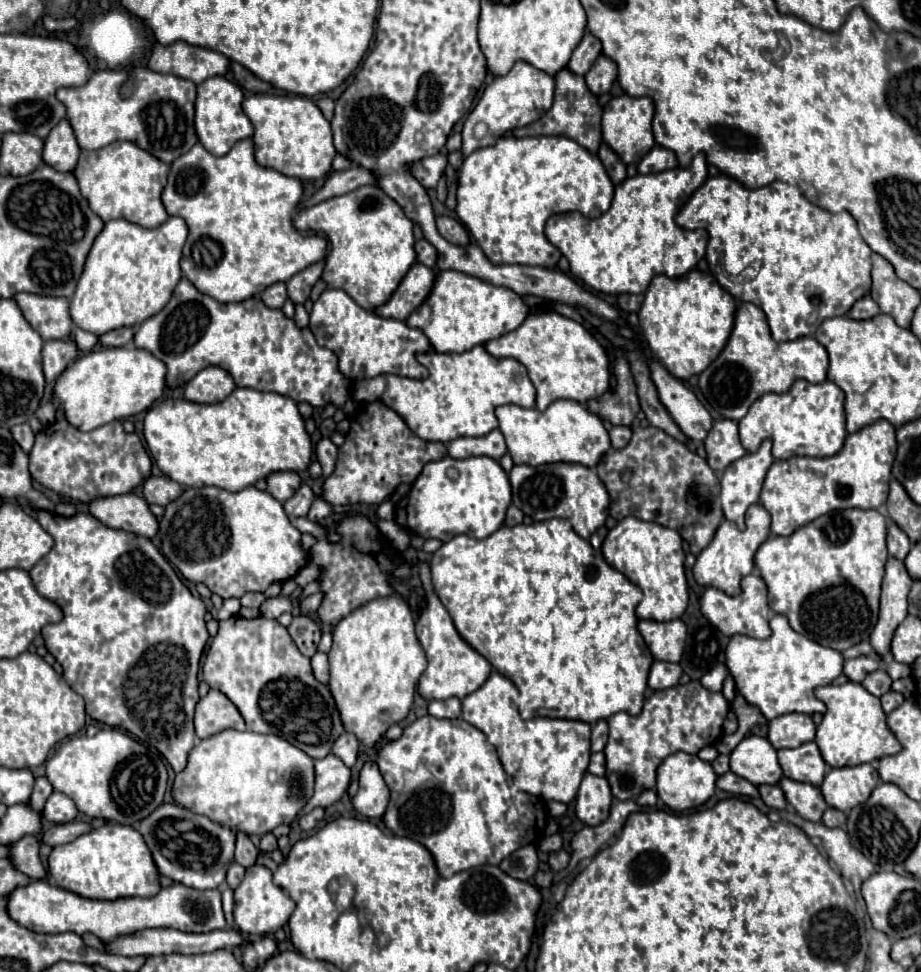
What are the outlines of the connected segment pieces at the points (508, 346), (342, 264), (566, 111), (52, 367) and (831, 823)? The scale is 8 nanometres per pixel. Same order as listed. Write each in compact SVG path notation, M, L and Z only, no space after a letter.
M554 311L528 315L518 329L502 335L500 339L492 339L484 347L494 357L512 357L526 365L528 375L538 391L538 411L544 411L552 401L558 399L586 403L604 395L610 387L610 369L604 347L580 323Z
M364 185L308 207L296 215L294 225L302 231L324 233L330 239L332 251L326 257L322 281L328 289L342 289L344 283L352 283L352 299L366 311L388 303L408 269L416 263L412 221L378 185Z
M568 69L558 71L554 75L554 79L556 79L556 95L554 95L554 105L550 107L550 111L546 111L546 115L542 115L538 121L534 121L534 123L530 123L526 127L518 127L512 133L516 137L564 135L564 137L574 139L576 143L580 143L588 151L596 153L600 143L602 143L602 129L600 129L602 107L598 105L598 97L588 89L588 85L586 85L582 75L574 75Z
M46 341L42 349L44 357L44 375L48 383L54 383L56 377L78 357L78 347L74 341Z
M828 807L828 809L826 809L826 813L824 813L822 823L824 823L826 827L840 827L840 825L844 825L844 823L846 823L846 813L842 813L842 811L838 811L838 809Z

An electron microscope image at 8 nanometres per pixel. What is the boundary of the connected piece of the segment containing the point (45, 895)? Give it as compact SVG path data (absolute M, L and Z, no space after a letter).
M32 881L24 887L16 887L8 895L6 911L8 917L12 917L18 925L36 933L66 933L66 931L72 931L76 935L94 933L100 941L116 939L118 935L128 935L130 931L142 931L142 929L168 927L188 933L208 933L226 927L220 891L218 889L198 891L182 883L174 887L164 887L158 895L148 899L130 897L116 901L98 901L98 899L80 897L72 891L66 891L46 881Z

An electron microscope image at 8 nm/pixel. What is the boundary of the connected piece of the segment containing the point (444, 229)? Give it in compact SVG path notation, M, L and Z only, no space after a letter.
M436 217L436 227L440 231L440 235L450 241L452 245L468 245L470 243L470 235L466 231L466 227L452 217Z

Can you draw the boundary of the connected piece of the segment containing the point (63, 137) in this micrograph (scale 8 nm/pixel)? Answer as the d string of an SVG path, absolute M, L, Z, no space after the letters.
M68 119L58 123L58 127L50 131L50 135L44 141L42 157L44 163L54 167L56 171L74 171L80 157L80 145Z

